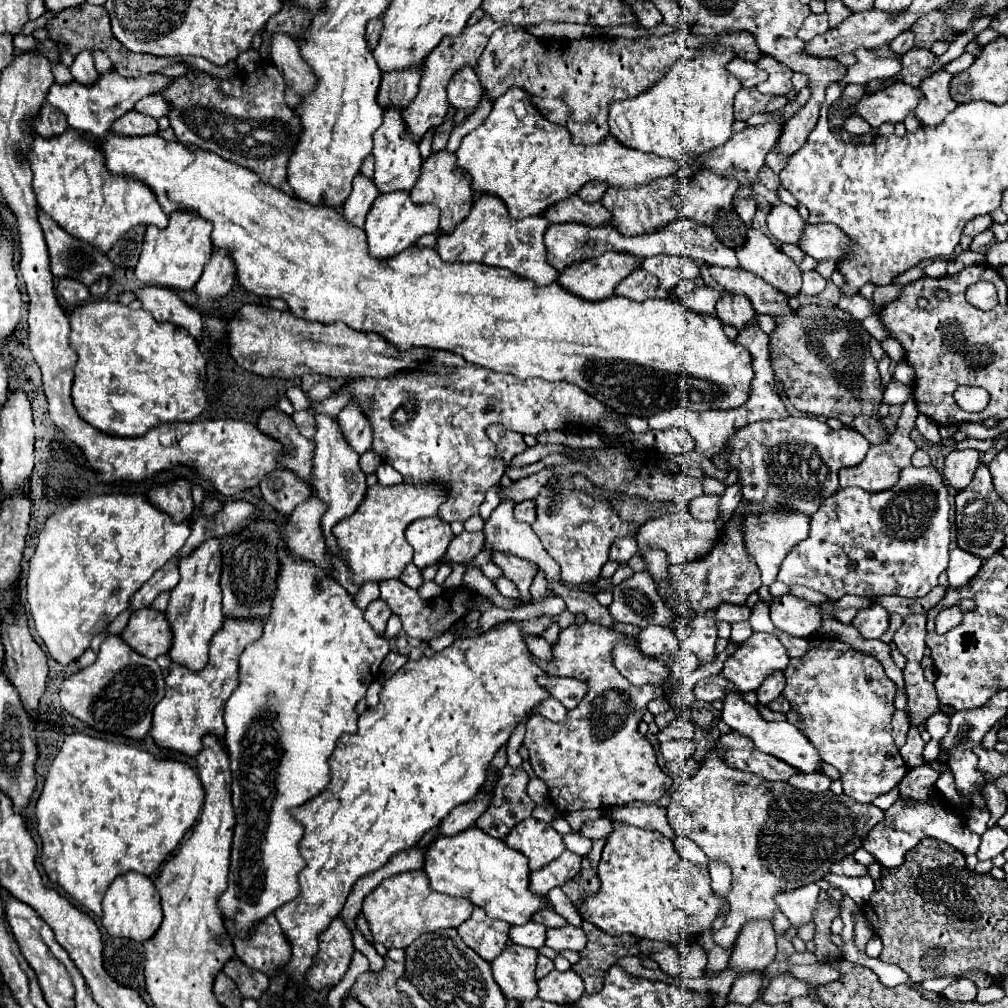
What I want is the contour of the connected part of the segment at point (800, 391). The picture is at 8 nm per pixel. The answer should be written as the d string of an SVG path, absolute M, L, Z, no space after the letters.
M712 266L710 274L728 292L750 298L758 314L770 314L776 318L778 328L770 334L774 372L782 382L790 402L800 412L838 418L844 426L862 432L870 444L886 440L888 432L882 428L878 418L878 404L882 400L880 372L876 360L868 350L866 334L852 332L852 322L842 322L838 318L798 318L788 308L788 296L770 284L764 284L764 280L752 276L752 272L746 272L742 268L730 270Z

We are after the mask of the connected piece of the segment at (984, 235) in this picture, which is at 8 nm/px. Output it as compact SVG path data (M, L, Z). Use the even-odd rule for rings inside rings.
M990 228L987 230L981 232L980 234L976 235L973 238L973 241L970 245L971 251L979 251L981 248L983 248L986 245L989 245L994 237L993 232Z

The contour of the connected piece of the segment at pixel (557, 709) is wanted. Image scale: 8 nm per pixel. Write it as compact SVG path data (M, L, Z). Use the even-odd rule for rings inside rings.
M554 698L542 700L542 702L536 706L536 710L538 710L544 718L550 718L550 720L556 720L556 722L564 720L564 716L568 714L568 710L566 710L560 702L556 702Z

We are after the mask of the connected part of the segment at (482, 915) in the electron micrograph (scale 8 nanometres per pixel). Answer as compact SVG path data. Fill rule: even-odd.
M474 908L472 916L458 926L458 934L466 946L470 946L480 958L492 962L508 942L510 924L492 920L482 908Z

